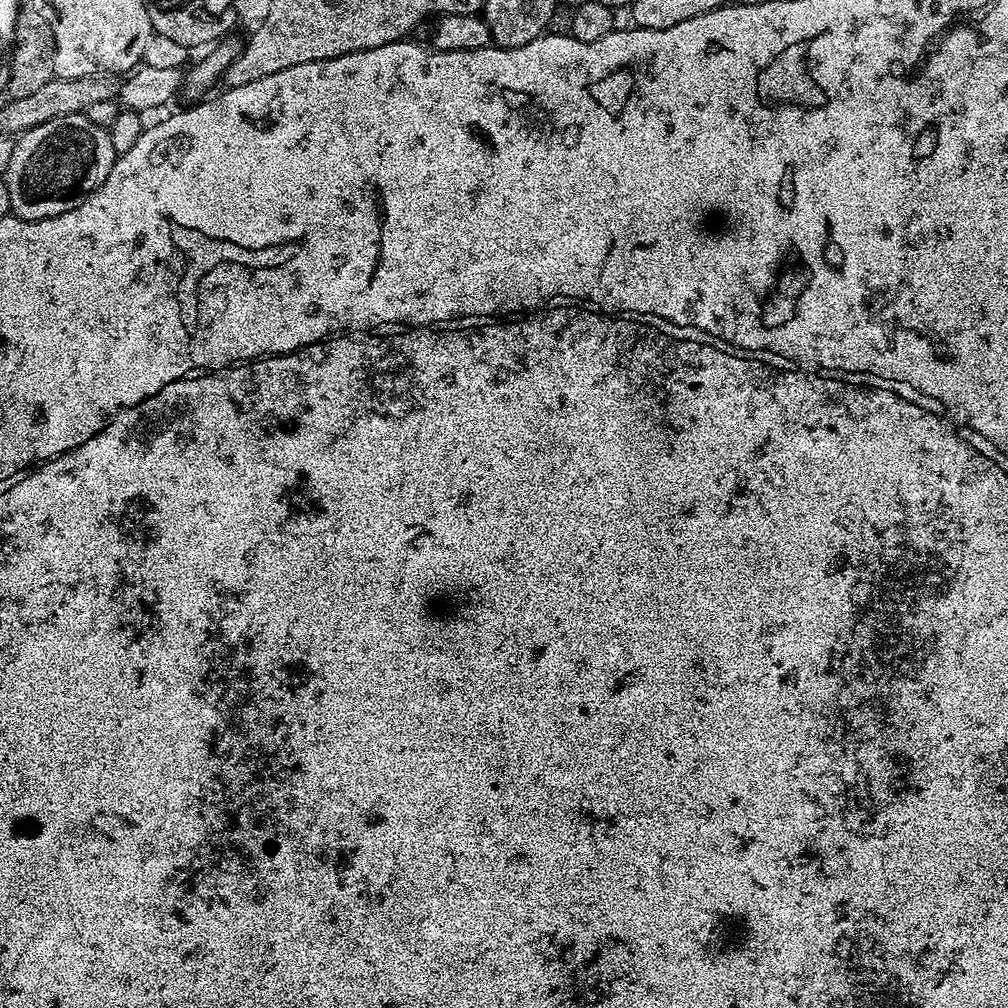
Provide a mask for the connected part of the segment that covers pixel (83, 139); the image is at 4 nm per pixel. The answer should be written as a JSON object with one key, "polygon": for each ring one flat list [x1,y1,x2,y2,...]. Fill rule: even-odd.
{"polygon":[[70,114,34,126,16,140,10,170,3,177,6,186,10,186,12,215,21,220,41,220,74,210,74,206,81,204,92,191,102,186,102,182,106,182,106,174,110,174,117,155,114,146,110,146,107,128,94,126,94,122,83,114]]}

